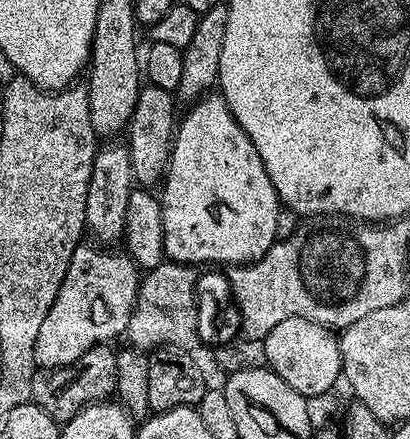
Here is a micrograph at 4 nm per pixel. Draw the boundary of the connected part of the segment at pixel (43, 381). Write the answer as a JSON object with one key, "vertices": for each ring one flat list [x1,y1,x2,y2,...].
{"vertices":[[100,343,92,347,78,361,65,367,37,370,32,377,31,402,40,407,55,423,69,423,75,415,97,401,108,401,116,394,116,378,118,377,117,348]]}

